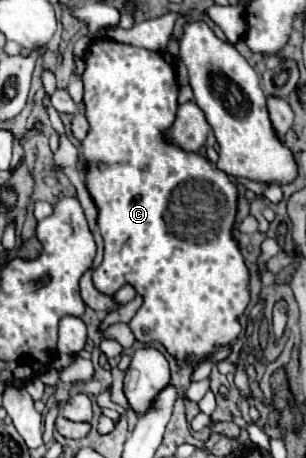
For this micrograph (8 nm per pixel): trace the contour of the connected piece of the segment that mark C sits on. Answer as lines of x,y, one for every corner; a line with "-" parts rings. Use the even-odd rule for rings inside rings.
99,37
97,41
93,39
85,51
83,57
87,69
83,71
83,101
87,105
87,119
89,119
89,135
83,139
83,147
81,147
81,157
87,163
87,175
85,175
85,183
87,189
99,209
99,217
97,217
97,225
99,225
99,233
105,239
105,255
101,265
93,271
93,285
99,293
103,295
115,295
117,289
123,283
131,283
135,287
135,291
139,295
143,295
142,306
129,322
131,331
135,333
135,339
139,339
141,343
163,343
165,349
179,361
179,365
185,365
187,361
197,363
205,357
211,355
211,351
217,345
229,345
241,331
243,327
239,325
237,317
245,313
247,303
249,303
249,289
247,289
247,279
249,279
249,271
243,263
243,257
237,249
237,241
233,239
233,223
235,223
235,207
237,207
237,185
231,181
231,177
219,169
215,169
209,159
197,155
197,153
185,153
169,143
165,143
163,139
163,131
171,127
171,123
175,121
175,111
177,111
177,95
179,95
179,87
177,87
177,79
175,79
175,71
171,65
165,63
161,53
143,49
143,47
133,47
133,45
125,45
125,43
117,43
113,39
107,37
-
173,231
191,231
191,239
183,239

